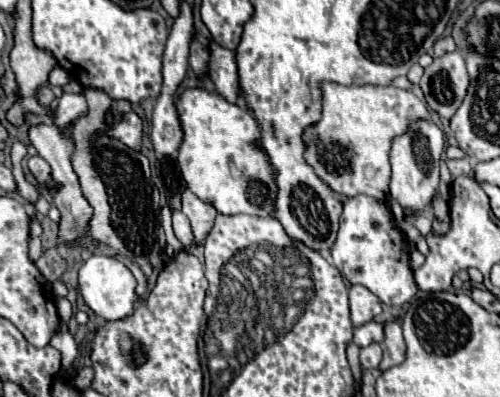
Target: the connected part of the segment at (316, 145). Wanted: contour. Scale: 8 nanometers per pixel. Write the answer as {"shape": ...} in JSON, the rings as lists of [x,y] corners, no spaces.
{"shape":[[[324,81],[320,91],[322,117],[302,133],[306,163],[314,169],[316,177],[338,195],[368,195],[384,201],[390,185],[390,143],[394,135],[408,129],[410,121],[430,119],[426,105],[420,103],[412,91],[396,89],[392,85],[338,85]]]}

